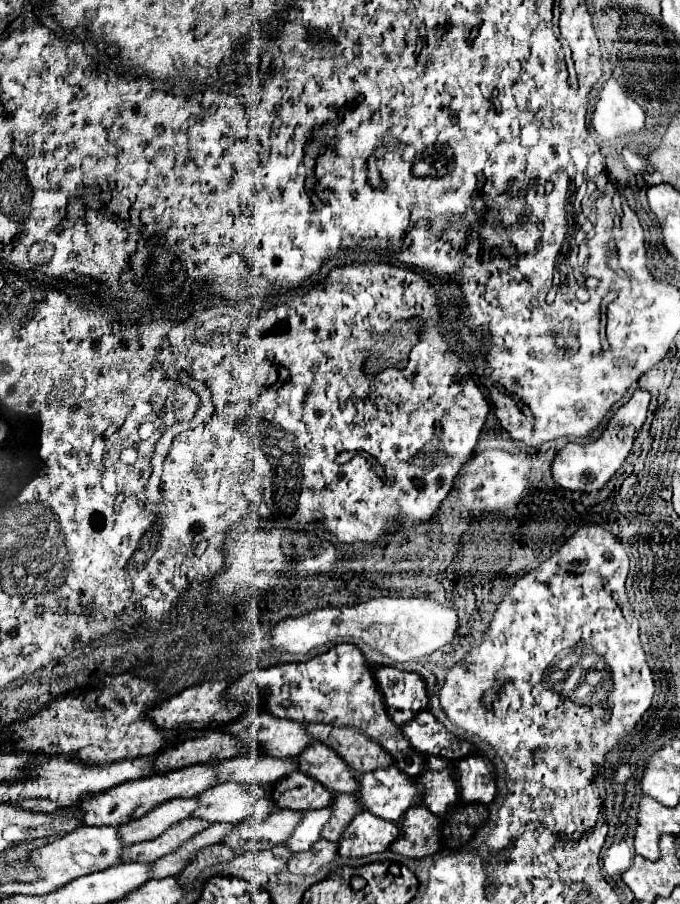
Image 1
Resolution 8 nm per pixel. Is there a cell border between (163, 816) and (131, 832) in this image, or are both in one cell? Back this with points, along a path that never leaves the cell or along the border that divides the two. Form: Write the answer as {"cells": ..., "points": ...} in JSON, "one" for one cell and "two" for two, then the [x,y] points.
{"cells":"one","points":[[147,828]]}

